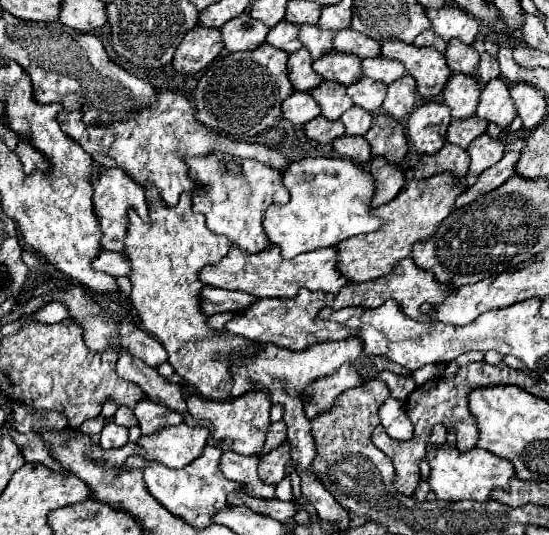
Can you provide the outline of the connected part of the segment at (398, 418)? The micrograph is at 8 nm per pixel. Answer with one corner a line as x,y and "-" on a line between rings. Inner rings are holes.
387,398
385,404
379,408
379,418
381,418
381,426
391,438
409,440
413,436
413,424
407,418
403,402
395,398

